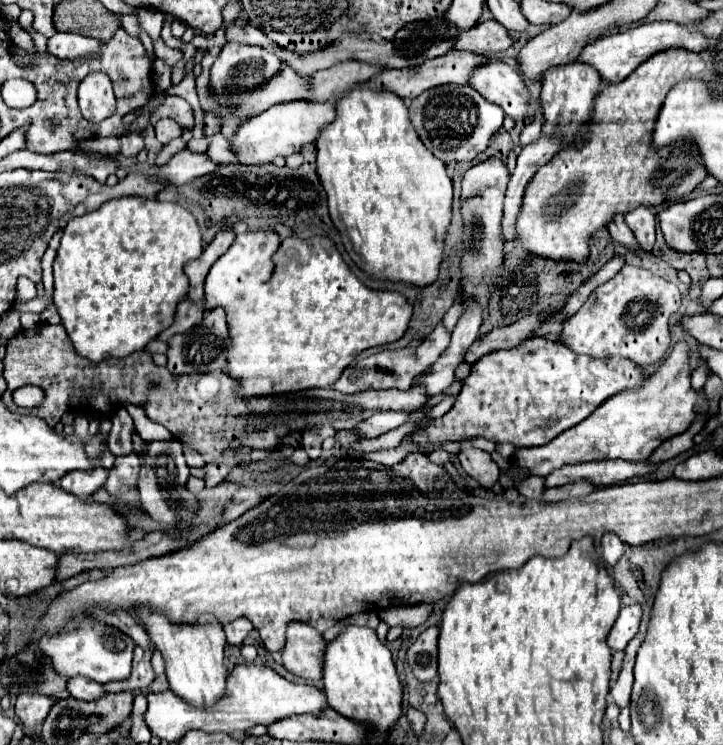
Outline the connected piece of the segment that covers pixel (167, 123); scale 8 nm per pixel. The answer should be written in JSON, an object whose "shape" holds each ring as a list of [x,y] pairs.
{"shape":[[[170,118],[160,120],[160,122],[154,126],[154,130],[156,130],[156,138],[158,138],[160,144],[168,144],[172,138],[182,136],[182,128],[180,128],[174,120],[170,120]]]}

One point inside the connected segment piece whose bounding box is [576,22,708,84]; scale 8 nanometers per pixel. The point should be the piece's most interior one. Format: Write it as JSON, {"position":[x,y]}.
{"position":[615,57]}

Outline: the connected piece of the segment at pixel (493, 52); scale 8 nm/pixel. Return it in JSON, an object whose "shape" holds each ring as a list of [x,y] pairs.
{"shape":[[[496,20],[480,22],[480,26],[462,32],[456,42],[454,50],[468,50],[480,56],[500,56],[500,52],[512,46],[512,38],[504,26],[498,26]]]}

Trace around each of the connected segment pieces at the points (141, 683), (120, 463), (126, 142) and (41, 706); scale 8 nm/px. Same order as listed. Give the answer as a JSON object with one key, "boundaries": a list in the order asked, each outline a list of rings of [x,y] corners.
{"boundaries":[[[[134,648],[134,664],[132,664],[132,674],[124,680],[118,682],[108,682],[104,684],[104,690],[108,692],[124,692],[124,690],[146,690],[146,686],[156,678],[150,658],[152,658],[154,648]]],[[[130,454],[130,456],[118,456],[114,462],[114,468],[110,470],[110,476],[106,480],[106,490],[110,496],[120,498],[126,504],[138,506],[140,494],[136,492],[136,482],[138,482],[138,472],[140,472],[140,456]]],[[[130,134],[120,140],[120,154],[122,156],[136,156],[144,148],[142,134]]],[[[20,694],[14,704],[16,716],[20,718],[24,728],[36,728],[38,724],[44,722],[54,702],[56,700],[52,696],[44,696],[44,694]]]]}

